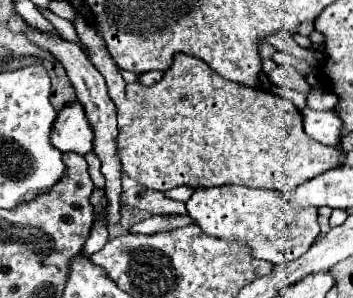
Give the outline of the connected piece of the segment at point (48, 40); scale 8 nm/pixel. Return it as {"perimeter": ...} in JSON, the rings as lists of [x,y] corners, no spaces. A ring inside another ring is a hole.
{"perimeter":[[[26,26],[24,30],[24,36],[36,44],[38,48],[42,50],[48,50],[50,54],[54,54],[58,58],[58,62],[66,68],[68,76],[70,76],[70,82],[74,84],[76,88],[76,96],[78,96],[78,102],[84,106],[84,112],[86,112],[86,120],[90,122],[92,130],[94,130],[94,152],[98,154],[100,162],[102,162],[102,174],[106,178],[106,198],[108,198],[108,224],[116,224],[120,220],[120,196],[122,196],[122,182],[120,182],[120,170],[122,170],[122,164],[120,164],[120,158],[118,158],[118,150],[116,150],[116,108],[106,92],[106,82],[102,78],[102,74],[92,68],[92,62],[88,60],[88,56],[82,52],[82,48],[78,44],[72,44],[68,40],[62,40],[62,38],[56,38],[48,32],[42,32],[40,28],[34,28],[34,26]]]}

